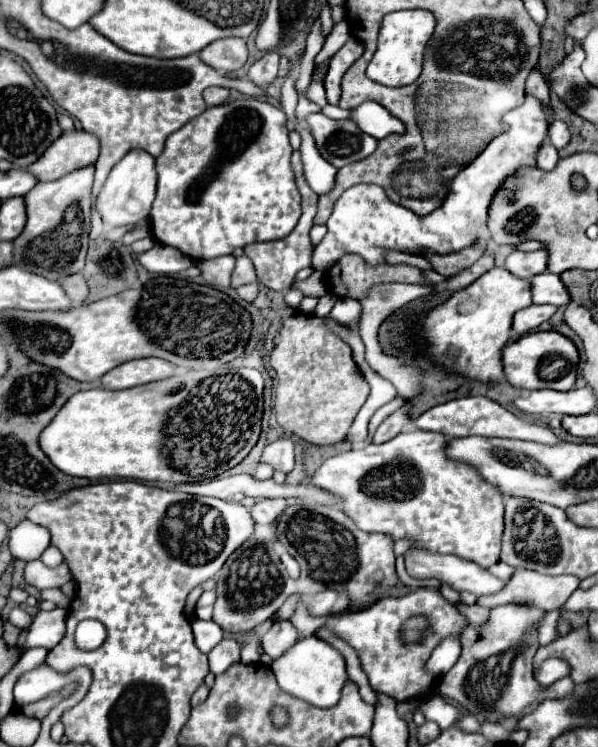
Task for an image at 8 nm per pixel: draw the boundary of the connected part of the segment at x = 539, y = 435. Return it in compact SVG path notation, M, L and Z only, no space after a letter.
M466 396L466 398L456 398L456 400L444 402L440 406L434 406L430 410L426 410L422 416L418 416L412 426L416 426L418 430L426 430L426 432L438 432L438 434L444 434L448 438L476 434L476 436L530 440L530 442L538 442L538 444L560 444L562 442L550 428L536 424L536 422L522 420L516 414L508 412L498 402L484 398L484 396Z

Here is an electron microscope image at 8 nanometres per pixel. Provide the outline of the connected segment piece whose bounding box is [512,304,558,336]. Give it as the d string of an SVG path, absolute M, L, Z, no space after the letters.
M530 304L522 310L518 310L514 314L514 322L512 322L512 330L516 334L526 334L534 328L538 328L542 322L546 322L558 308L556 306L536 306L536 304Z

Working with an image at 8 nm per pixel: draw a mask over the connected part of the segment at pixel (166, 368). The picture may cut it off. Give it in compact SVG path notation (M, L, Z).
M138 358L112 368L102 378L102 388L106 390L124 390L140 384L164 380L174 374L174 366L162 358Z

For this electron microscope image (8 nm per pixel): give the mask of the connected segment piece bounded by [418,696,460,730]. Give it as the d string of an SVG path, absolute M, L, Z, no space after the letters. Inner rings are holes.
M432 696L430 700L422 702L418 710L426 716L426 720L436 722L442 730L448 726L454 726L456 720L460 718L460 710L448 702L444 702L440 696Z

